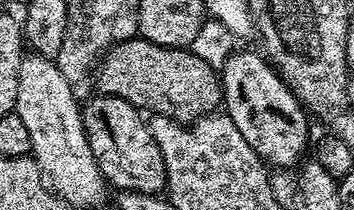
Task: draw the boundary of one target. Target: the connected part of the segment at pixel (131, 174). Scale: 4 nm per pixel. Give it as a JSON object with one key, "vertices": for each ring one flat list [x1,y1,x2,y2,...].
{"vertices":[[97,94,94,97,94,100,84,101,81,117,91,154,95,154,106,181,117,190,160,193,165,188,165,163,146,117,141,117,142,113,134,104,118,96]]}

